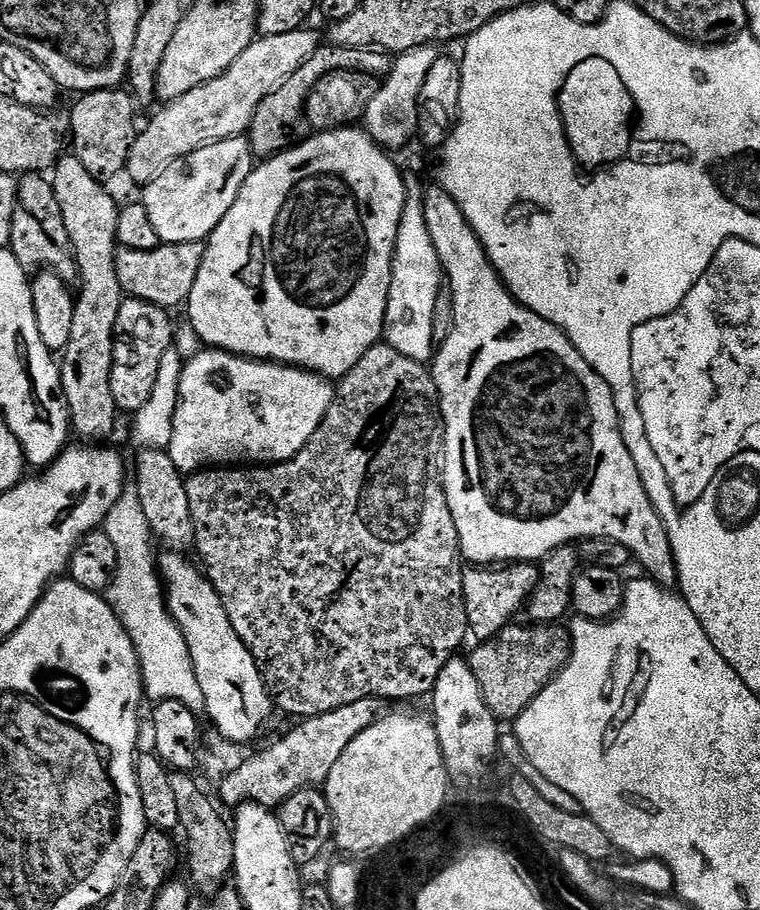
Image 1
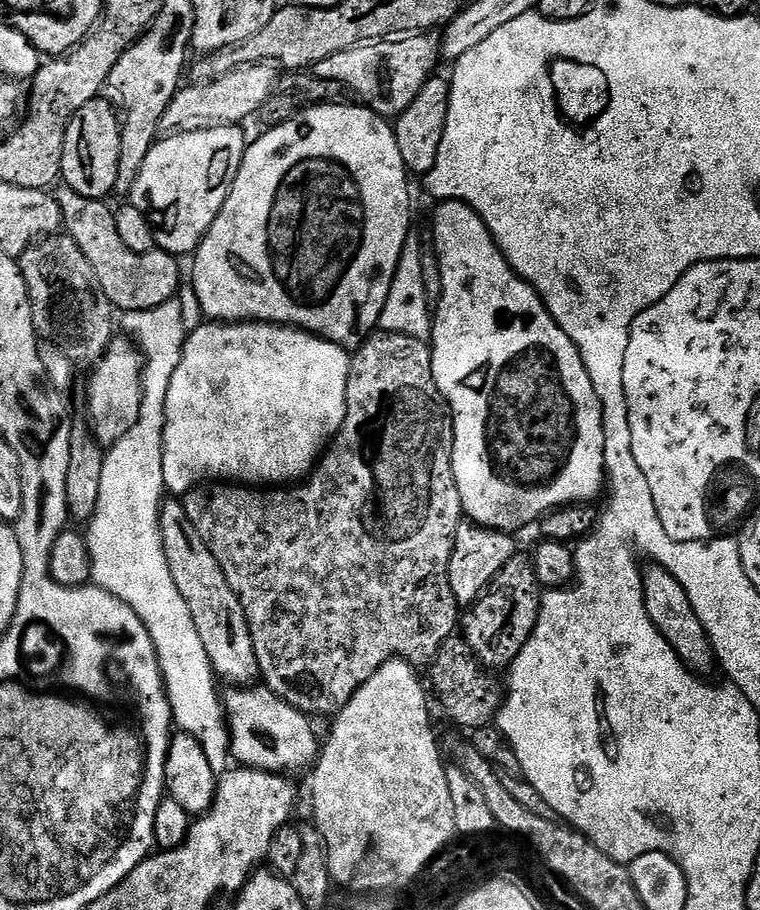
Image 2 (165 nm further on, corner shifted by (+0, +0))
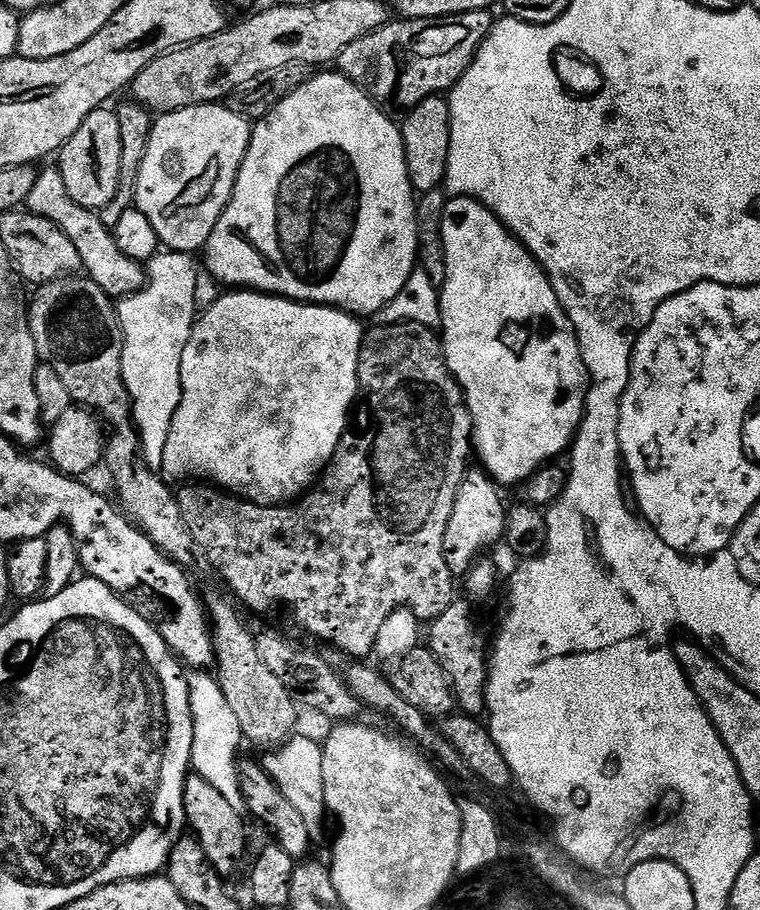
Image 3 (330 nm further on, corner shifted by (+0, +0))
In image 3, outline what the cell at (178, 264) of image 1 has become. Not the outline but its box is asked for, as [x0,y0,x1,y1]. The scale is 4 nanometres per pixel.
[27,167,146,298]

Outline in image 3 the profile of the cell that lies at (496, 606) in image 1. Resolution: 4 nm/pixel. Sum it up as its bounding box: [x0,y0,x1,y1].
[442,466,508,578]

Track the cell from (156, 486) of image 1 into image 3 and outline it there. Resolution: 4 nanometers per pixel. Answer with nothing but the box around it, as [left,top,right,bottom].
[206,592,298,750]

